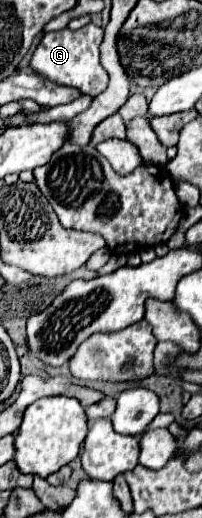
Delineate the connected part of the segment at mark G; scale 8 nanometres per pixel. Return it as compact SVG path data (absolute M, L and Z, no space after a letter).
M92 22L82 26L80 30L64 28L58 32L46 32L32 54L30 68L50 82L74 86L82 90L84 94L98 96L108 86L108 74L104 72L104 66L100 64L100 52L98 52L102 36L104 36L104 30Z

